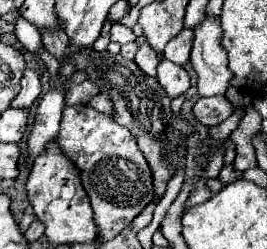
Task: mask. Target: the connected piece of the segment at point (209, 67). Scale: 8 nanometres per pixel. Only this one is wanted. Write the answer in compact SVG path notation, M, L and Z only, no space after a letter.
M205 18L195 30L195 42L191 50L191 62L199 76L199 96L225 96L231 86L231 72L227 68L227 52L219 44L221 26L219 18Z

